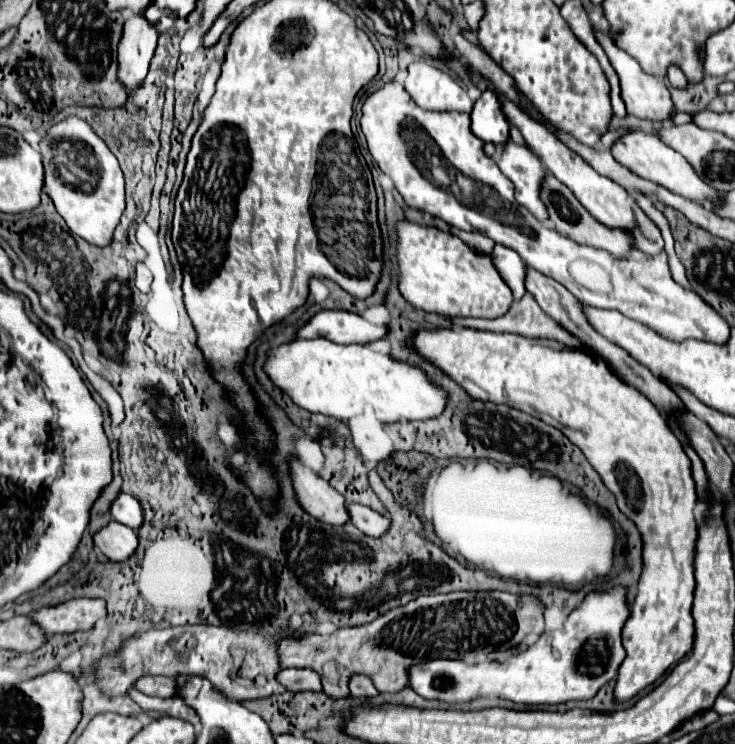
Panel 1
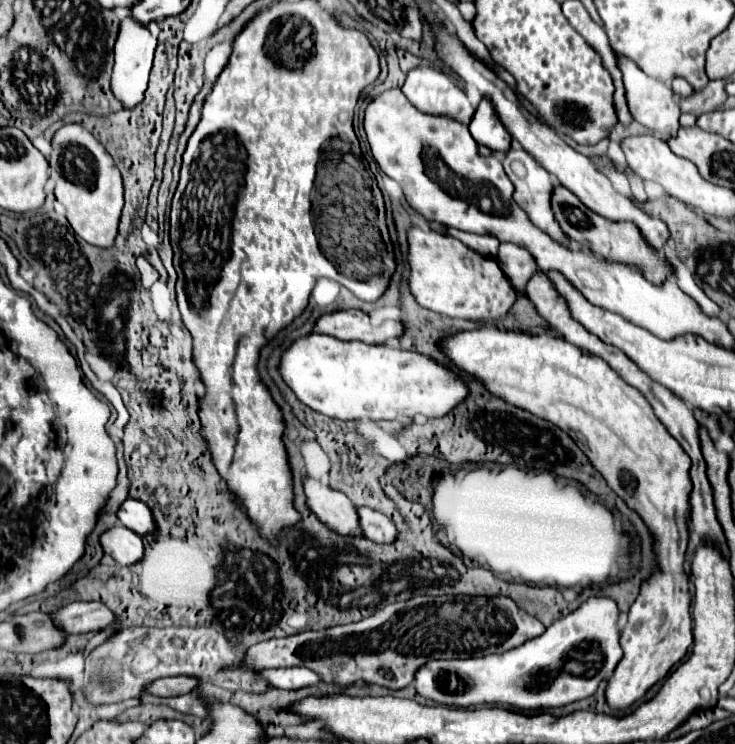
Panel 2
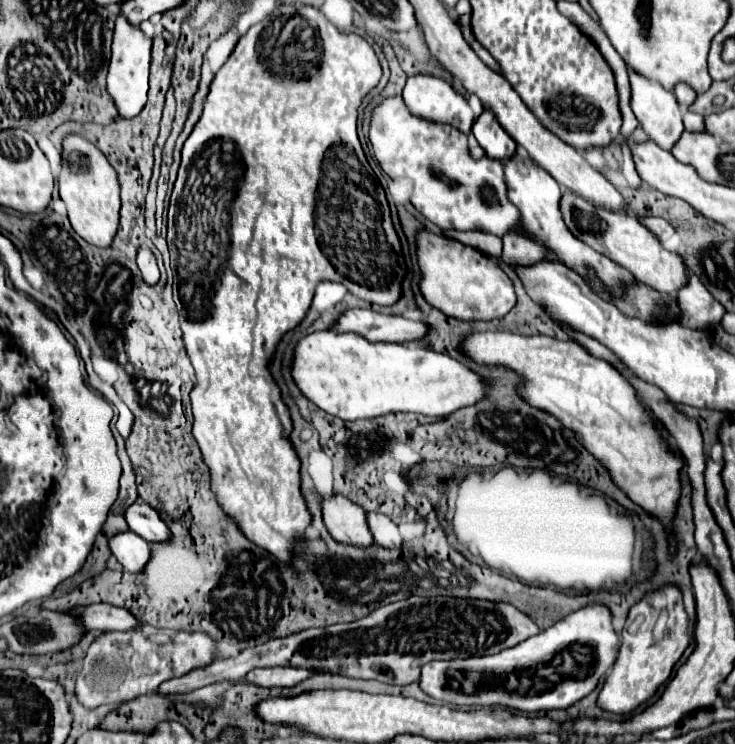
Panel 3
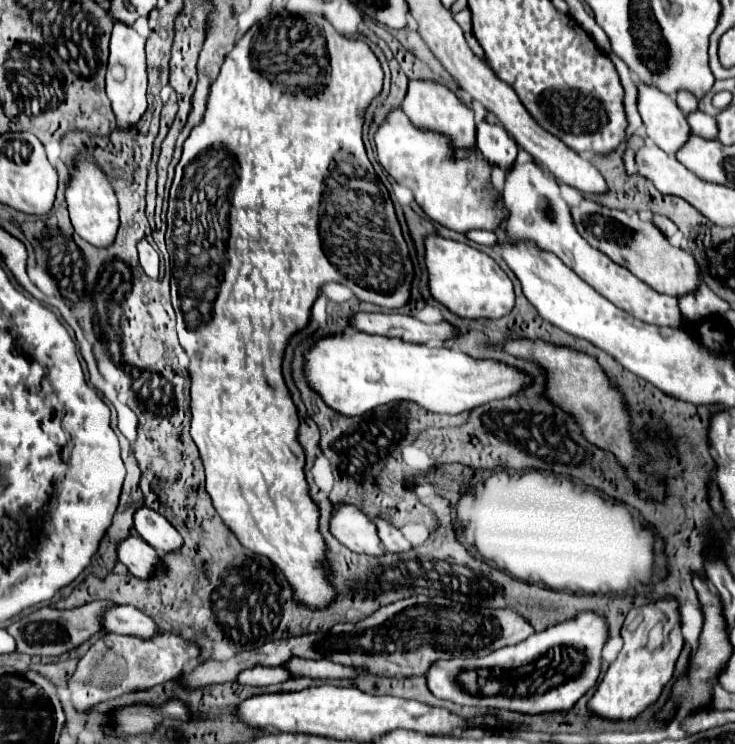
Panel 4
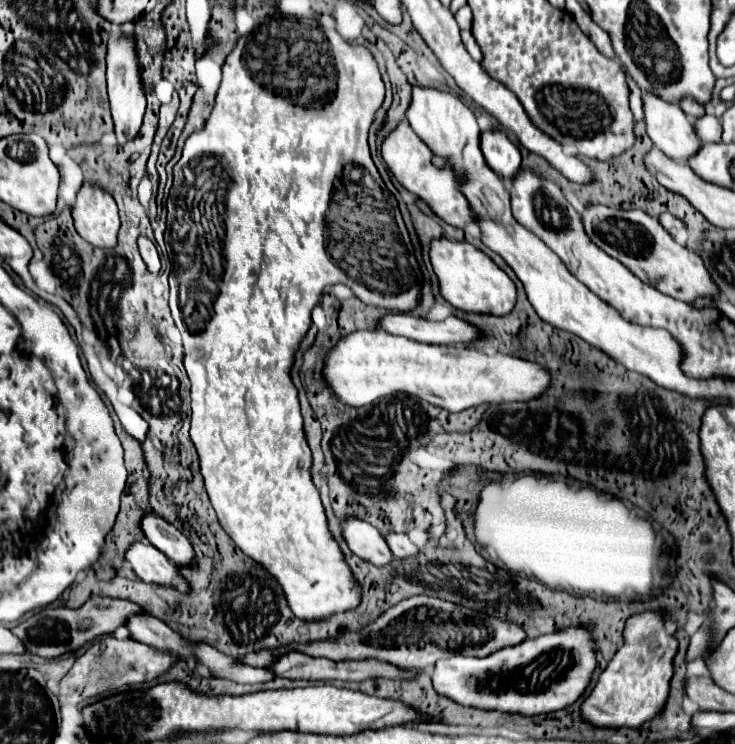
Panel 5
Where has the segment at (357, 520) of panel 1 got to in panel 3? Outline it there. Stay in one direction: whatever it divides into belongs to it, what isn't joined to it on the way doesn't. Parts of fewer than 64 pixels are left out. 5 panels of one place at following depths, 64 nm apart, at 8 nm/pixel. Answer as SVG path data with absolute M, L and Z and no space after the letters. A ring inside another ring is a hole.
M366 512L366 522L372 532L372 538L378 546L384 548L398 548L402 542L402 536L398 532L398 526L384 514L380 512Z

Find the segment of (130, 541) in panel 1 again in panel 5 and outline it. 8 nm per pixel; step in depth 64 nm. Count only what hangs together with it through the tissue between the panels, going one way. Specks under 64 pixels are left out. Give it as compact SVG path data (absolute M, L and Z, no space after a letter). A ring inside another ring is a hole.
M134 542L126 550L126 562L132 566L134 574L142 582L150 584L170 584L180 592L188 592L188 582L178 574L174 562L170 562L160 550L152 548L148 542Z

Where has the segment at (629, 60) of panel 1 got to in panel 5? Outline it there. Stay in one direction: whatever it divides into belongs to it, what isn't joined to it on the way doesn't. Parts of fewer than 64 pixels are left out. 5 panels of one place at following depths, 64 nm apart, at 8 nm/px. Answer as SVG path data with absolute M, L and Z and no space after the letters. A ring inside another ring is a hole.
M654 92L644 94L646 132L656 148L671 158L686 162L690 152L700 148L700 140L688 116L674 102L666 102Z

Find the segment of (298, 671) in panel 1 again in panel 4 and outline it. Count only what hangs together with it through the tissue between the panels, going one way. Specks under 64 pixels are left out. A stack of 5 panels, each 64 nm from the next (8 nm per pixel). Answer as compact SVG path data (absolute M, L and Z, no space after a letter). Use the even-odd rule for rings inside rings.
M284 666L276 668L248 668L248 672L240 672L238 682L240 684L250 684L250 686L270 686L270 684L280 684L290 680L292 674Z

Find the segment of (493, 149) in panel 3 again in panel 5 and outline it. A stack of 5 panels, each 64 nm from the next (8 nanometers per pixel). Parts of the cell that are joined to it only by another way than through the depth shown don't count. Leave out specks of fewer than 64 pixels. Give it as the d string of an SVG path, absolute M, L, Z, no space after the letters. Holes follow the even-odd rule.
M484 130L480 134L480 148L492 170L504 178L516 176L520 168L520 150L504 130Z

